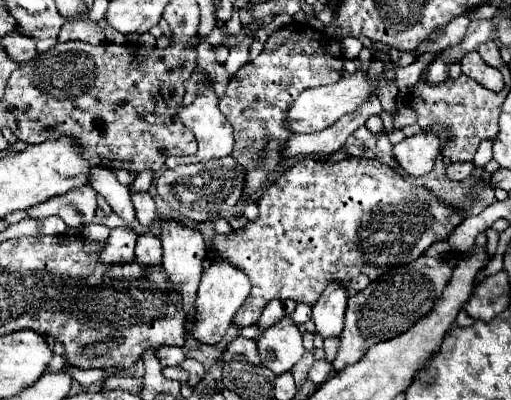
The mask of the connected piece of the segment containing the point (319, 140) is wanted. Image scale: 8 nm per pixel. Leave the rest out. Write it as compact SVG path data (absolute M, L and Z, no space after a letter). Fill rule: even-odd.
M372 97L372 101L368 101L366 105L360 105L360 109L356 109L356 113L350 113L348 117L342 117L336 125L320 131L320 133L312 133L312 135L294 135L292 139L288 139L284 155L286 157L294 157L300 153L318 153L322 157L328 157L330 153L338 151L346 139L360 127L366 123L368 117L372 115L380 115L382 113L382 105L378 97Z

